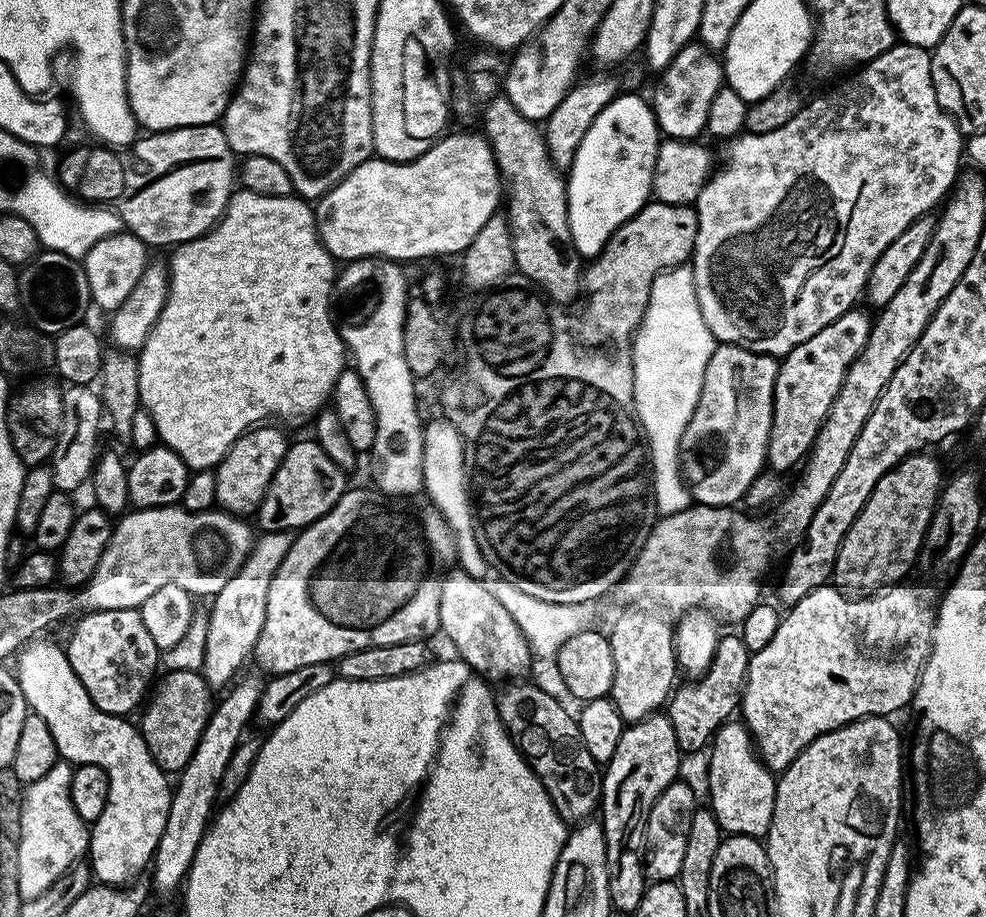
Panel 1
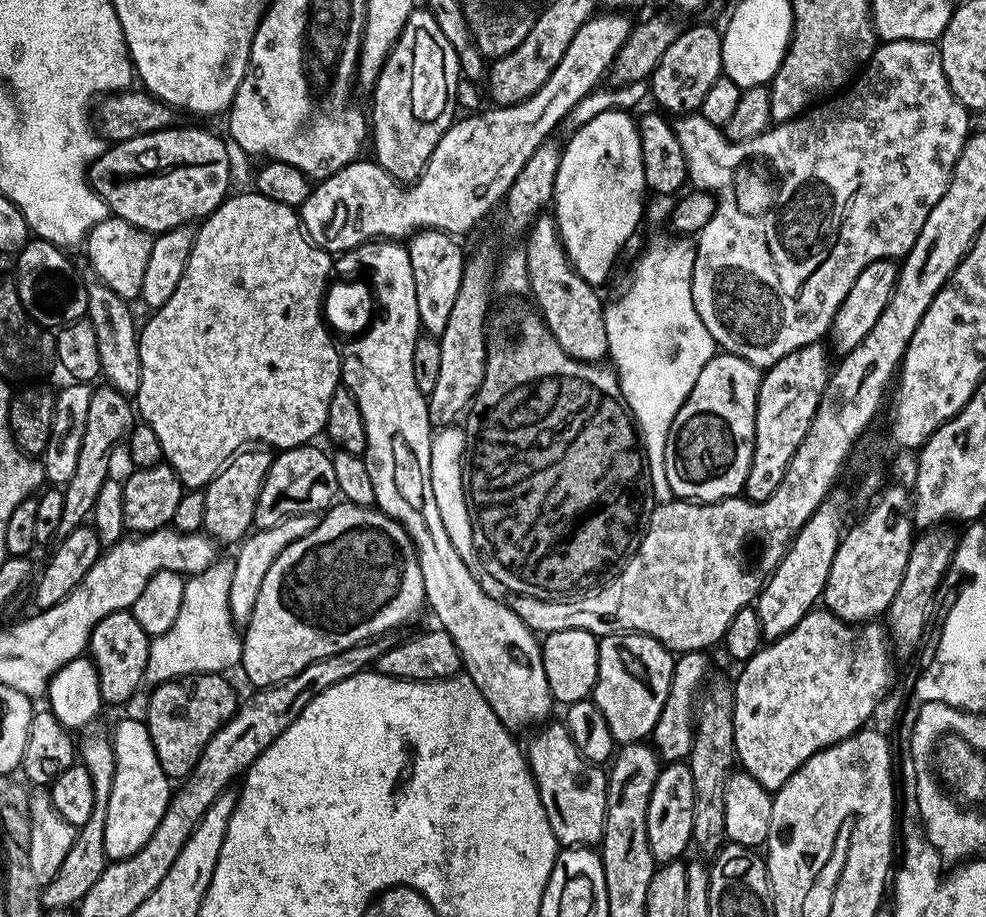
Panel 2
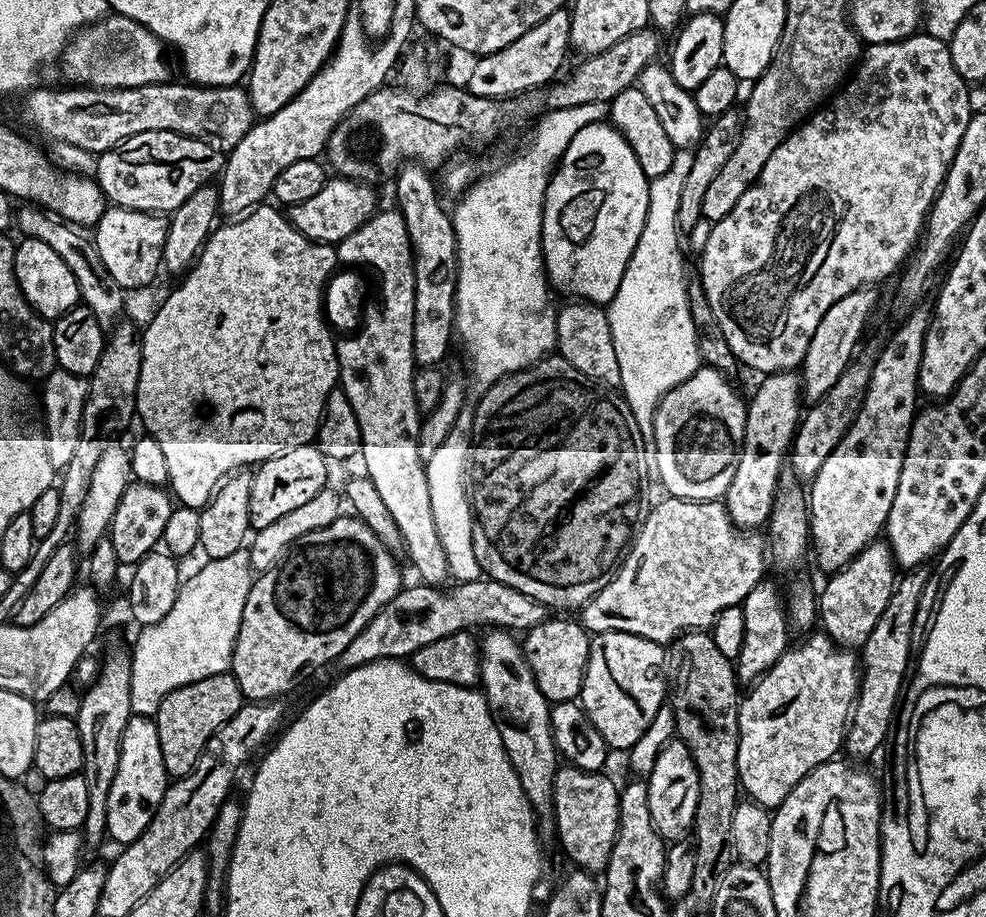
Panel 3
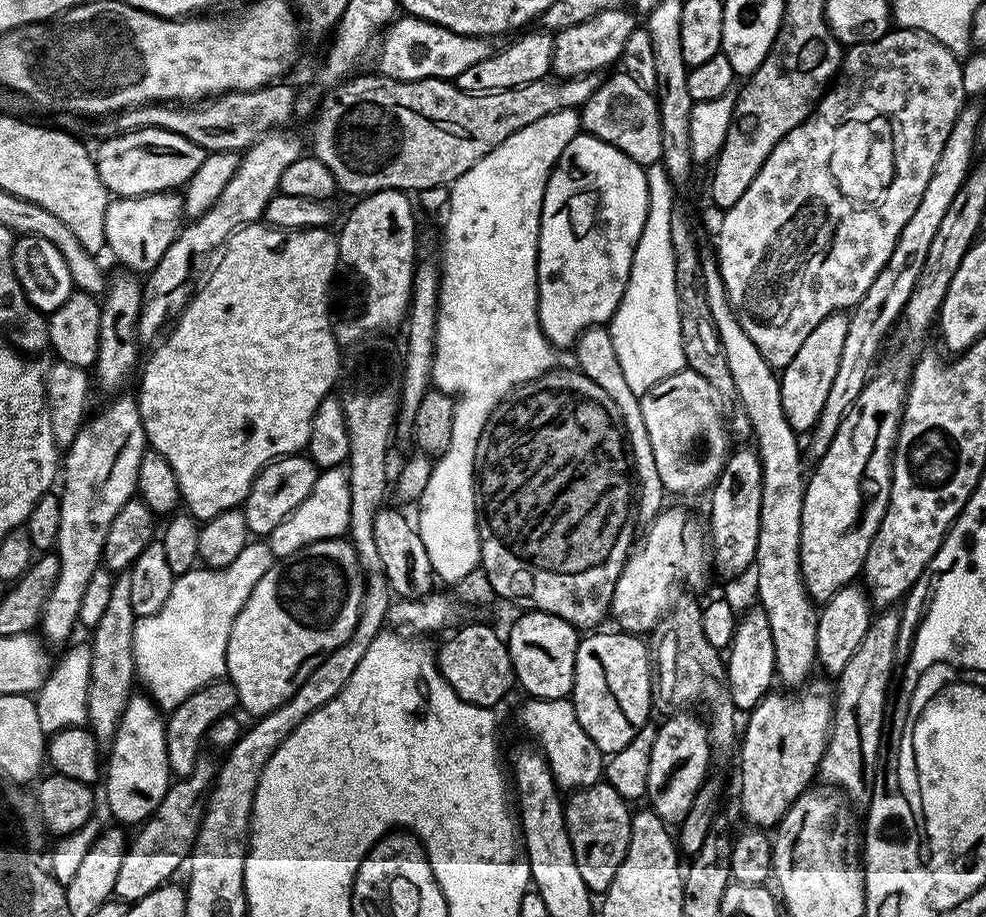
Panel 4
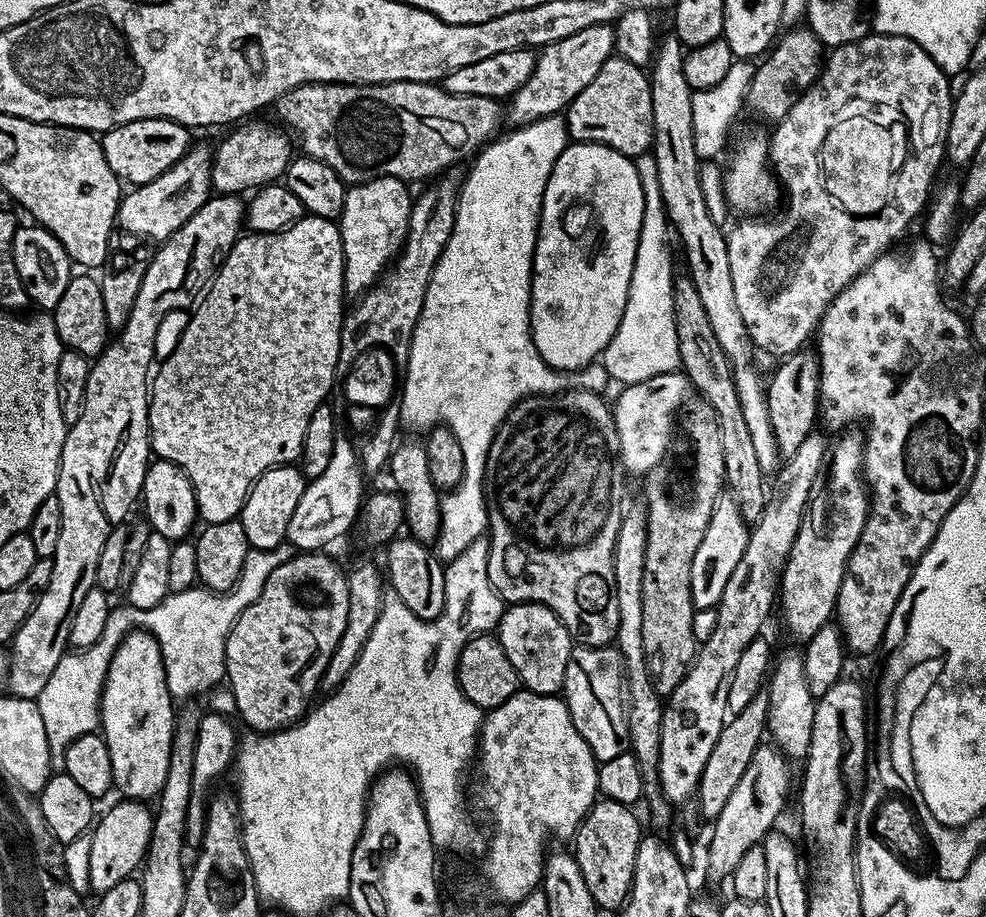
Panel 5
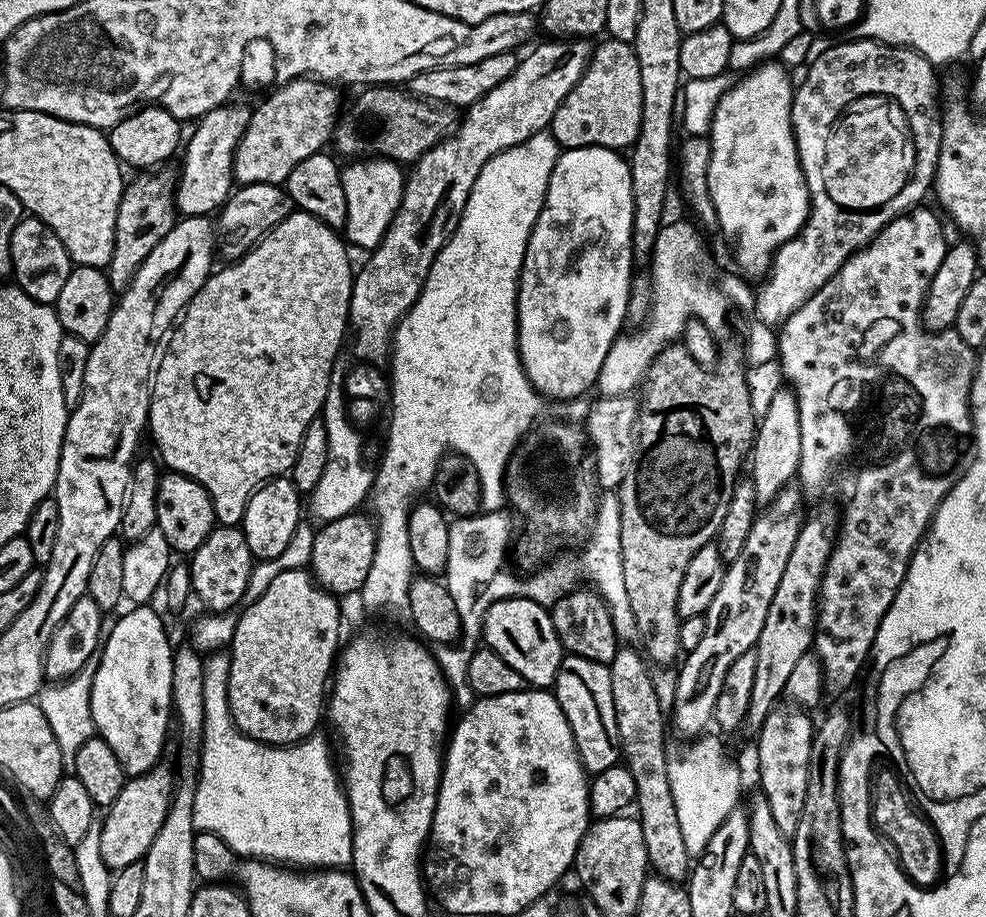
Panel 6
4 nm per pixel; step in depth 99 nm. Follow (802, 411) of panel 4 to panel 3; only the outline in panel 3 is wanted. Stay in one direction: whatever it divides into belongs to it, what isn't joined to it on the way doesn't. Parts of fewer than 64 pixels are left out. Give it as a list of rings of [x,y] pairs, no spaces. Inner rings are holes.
[[[865,286],[846,294],[846,298],[838,298],[826,314],[822,314],[822,322],[818,322],[818,330],[814,330],[814,338],[810,338],[810,346],[804,355],[804,362],[799,369],[800,386],[802,396],[805,401],[815,402],[821,400],[842,378],[842,370],[857,355],[856,347],[860,344],[860,335],[864,332],[864,327],[868,324],[868,319],[872,316],[872,311],[876,308],[876,291],[872,286]]]

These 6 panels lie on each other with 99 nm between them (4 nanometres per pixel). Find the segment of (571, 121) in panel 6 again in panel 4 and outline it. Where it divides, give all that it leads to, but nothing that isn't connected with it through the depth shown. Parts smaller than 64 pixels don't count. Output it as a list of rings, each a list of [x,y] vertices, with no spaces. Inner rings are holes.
[[[617,71],[616,96],[607,90],[601,90],[589,98],[586,108],[592,111],[586,120],[592,123],[591,135],[614,142],[618,150],[622,150],[634,162],[642,166],[659,165],[664,151],[662,150],[662,122],[660,121],[660,105],[651,91],[642,87],[636,78],[627,72]]]

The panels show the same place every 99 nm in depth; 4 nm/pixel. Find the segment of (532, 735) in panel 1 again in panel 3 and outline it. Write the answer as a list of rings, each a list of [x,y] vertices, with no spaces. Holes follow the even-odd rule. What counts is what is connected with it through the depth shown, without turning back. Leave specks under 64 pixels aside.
[[[560,766],[554,778],[554,806],[552,815],[556,817],[555,839],[560,839],[560,848],[573,860],[577,869],[593,874],[603,873],[610,862],[610,850],[614,850],[614,842],[618,834],[618,818],[620,817],[620,788],[603,771],[584,772],[581,768]]]

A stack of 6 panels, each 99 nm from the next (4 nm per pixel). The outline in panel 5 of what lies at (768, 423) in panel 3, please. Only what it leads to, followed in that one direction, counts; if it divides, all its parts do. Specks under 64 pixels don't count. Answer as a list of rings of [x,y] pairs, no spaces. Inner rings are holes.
[[[721,494],[714,506],[710,526],[706,526],[706,534],[702,542],[698,542],[698,550],[694,550],[694,562],[690,562],[692,604],[696,609],[715,608],[719,604],[722,590],[726,590],[726,582],[730,582],[730,574],[734,574],[742,554],[746,554],[749,531],[749,525],[744,523],[736,499],[731,494]]]

